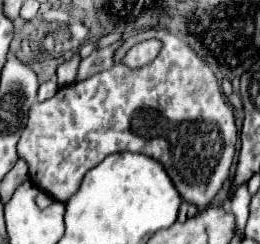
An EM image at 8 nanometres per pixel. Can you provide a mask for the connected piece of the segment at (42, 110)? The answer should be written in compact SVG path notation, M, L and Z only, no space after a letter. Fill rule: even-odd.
M152 28L136 36L130 36L122 44L116 50L114 66L110 70L98 72L82 82L64 86L50 100L34 102L28 110L28 120L16 150L18 156L26 160L28 168L32 170L30 172L32 184L38 186L42 192L52 194L52 198L58 202L68 202L68 198L78 192L84 174L92 170L96 164L100 164L106 156L130 150L160 160L180 196L196 204L200 210L204 210L218 194L224 180L228 178L228 170L236 152L236 140L238 130L234 124L232 106L220 92L214 72L208 68L204 60L196 56L196 52L188 46L186 40L182 40L170 30ZM148 38L158 38L162 42L162 50L156 56L156 60L152 60L142 68L128 68L126 64L122 64L126 52L134 44Z

